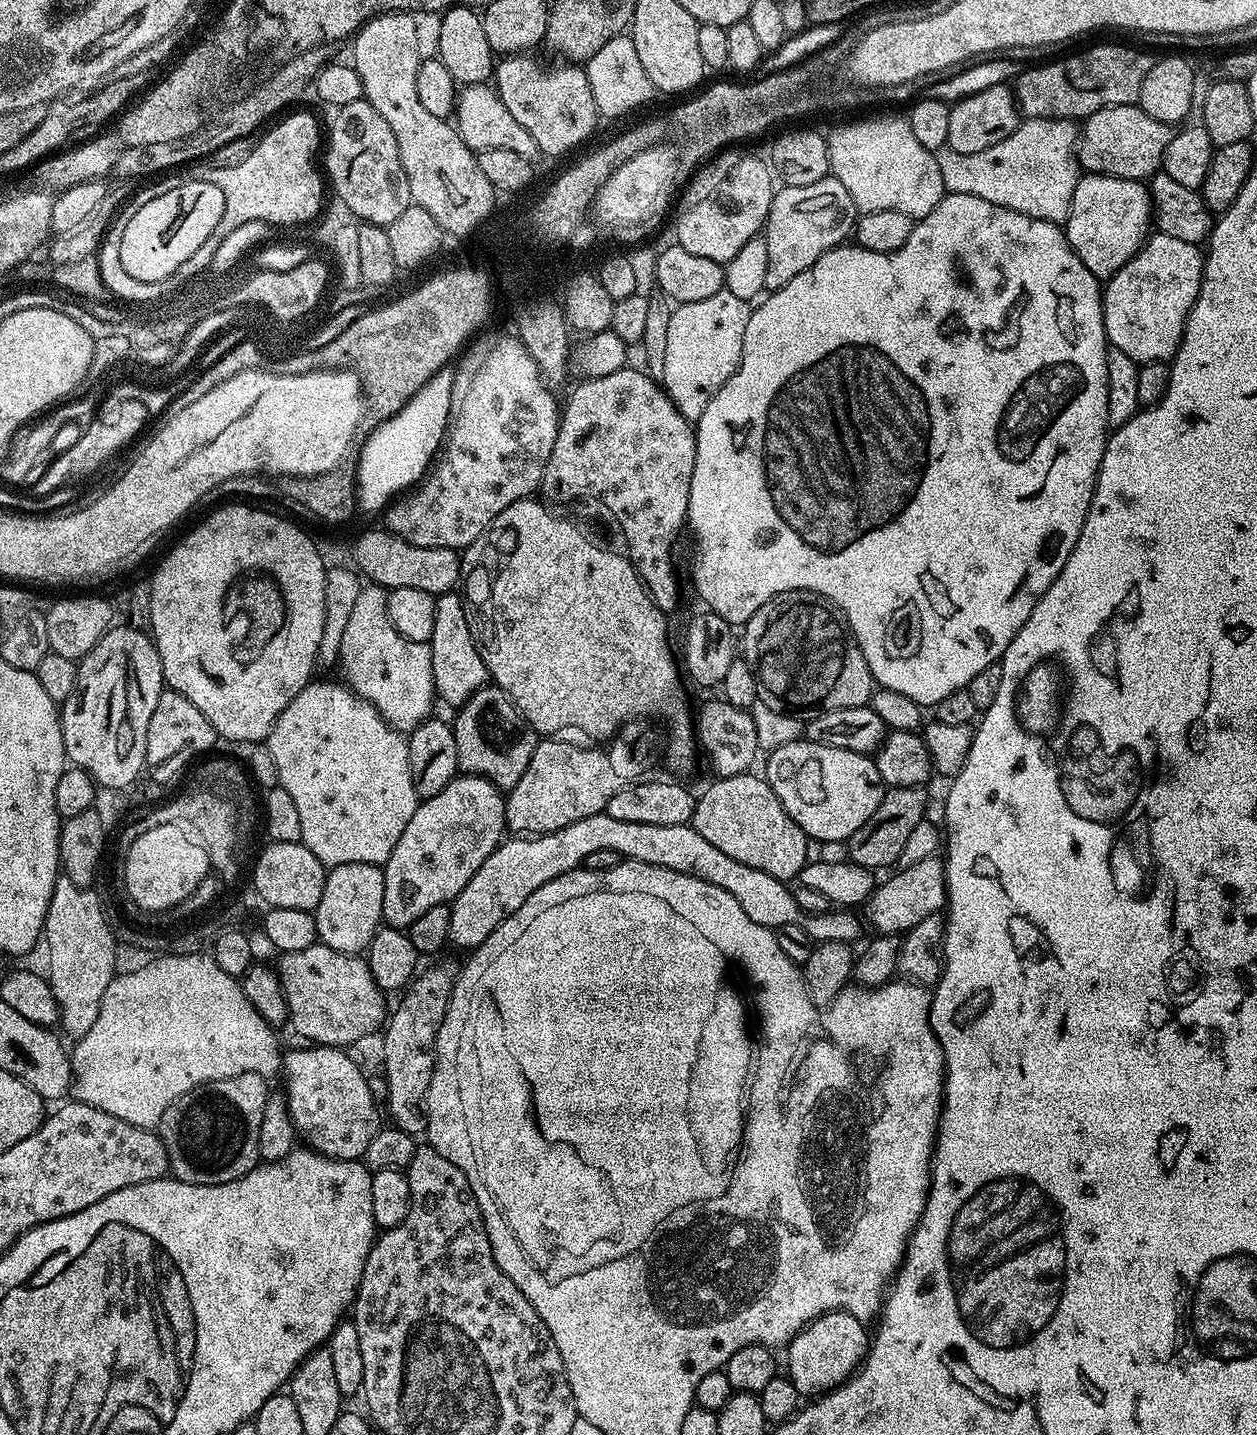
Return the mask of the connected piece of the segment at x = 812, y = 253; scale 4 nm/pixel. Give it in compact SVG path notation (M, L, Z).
M823 176L810 186L784 186L773 195L768 211L768 221L764 224L762 235L766 250L770 253L770 262L766 269L766 289L776 292L790 278L798 278L802 270L814 266L822 254L831 248L841 247L844 240L853 235L857 224L856 203L850 198L850 190L842 186L835 176Z

